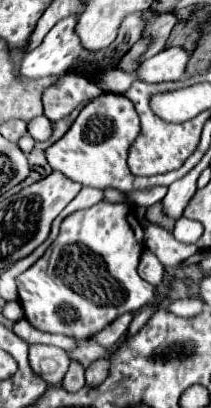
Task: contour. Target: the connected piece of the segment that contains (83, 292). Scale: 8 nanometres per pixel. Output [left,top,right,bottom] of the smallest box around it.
[18,201,156,367]

